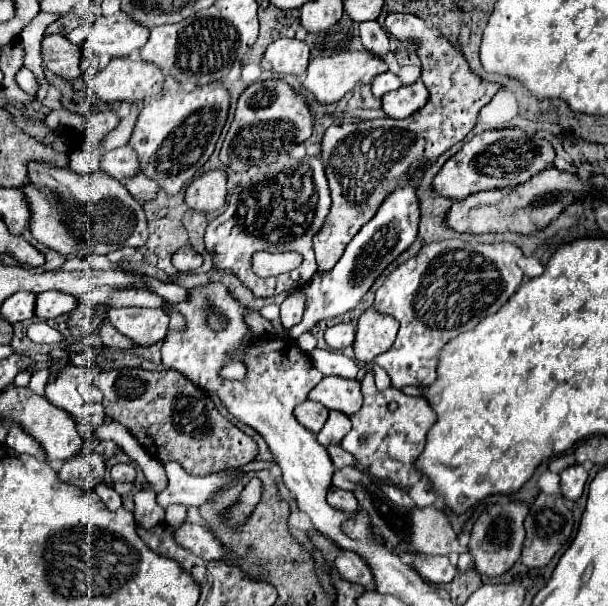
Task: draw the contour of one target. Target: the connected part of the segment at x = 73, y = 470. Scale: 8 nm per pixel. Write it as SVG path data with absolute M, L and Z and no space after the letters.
M80 453L68 461L64 461L64 467L58 473L58 479L74 485L82 491L92 491L104 477L104 459L96 453Z

